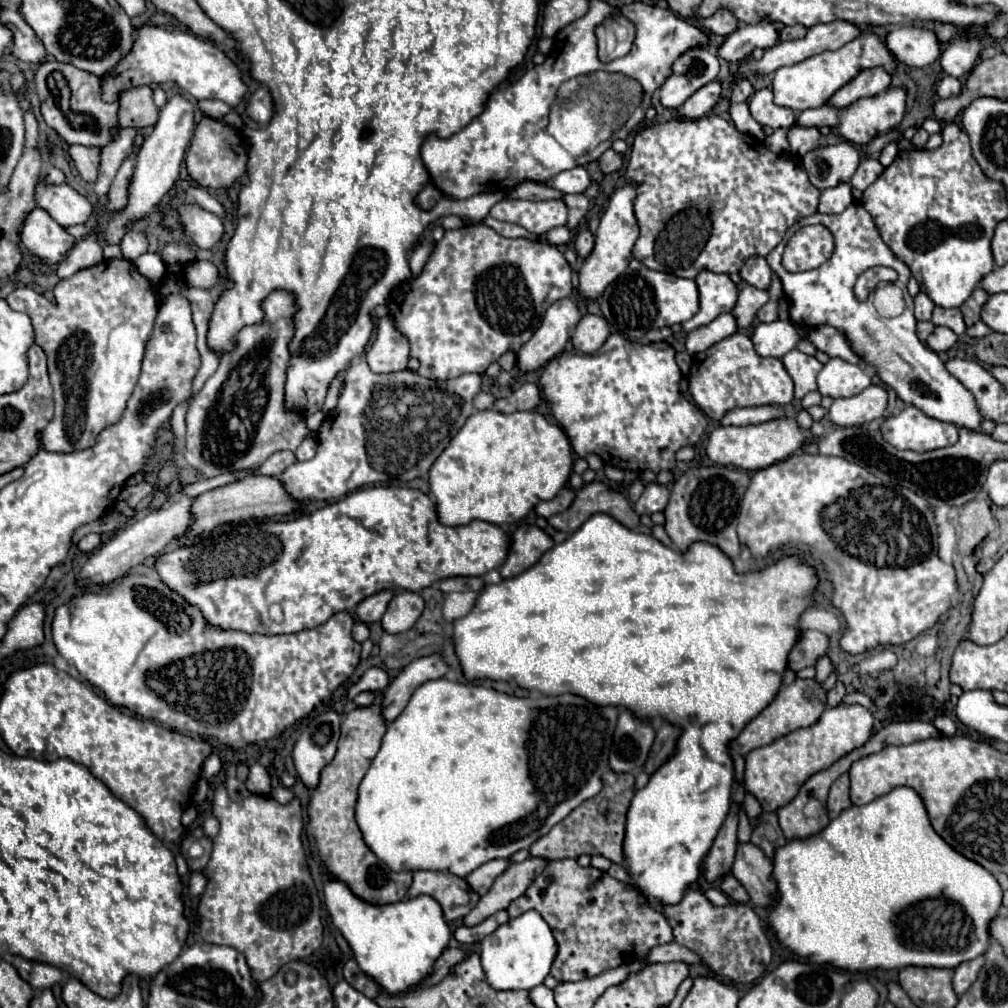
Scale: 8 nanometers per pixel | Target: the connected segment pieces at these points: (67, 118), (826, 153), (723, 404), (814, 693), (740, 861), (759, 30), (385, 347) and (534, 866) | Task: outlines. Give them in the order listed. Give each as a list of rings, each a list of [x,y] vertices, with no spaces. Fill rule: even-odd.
[[[46,60],[40,64],[36,72],[36,92],[42,104],[42,116],[46,124],[58,132],[68,144],[82,144],[82,146],[96,146],[104,148],[116,140],[120,132],[118,122],[118,100],[112,104],[102,100],[102,80],[90,72],[78,70],[72,64],[62,64],[56,60]]]
[[[846,140],[830,146],[820,146],[802,158],[810,182],[820,190],[850,182],[860,161],[861,156],[858,156],[856,148]]]
[[[732,334],[714,344],[710,350],[696,354],[688,380],[694,402],[712,420],[722,420],[722,416],[734,408],[764,404],[784,406],[794,398],[794,382],[782,360],[758,356],[752,348],[752,340],[744,334]]]
[[[796,678],[790,686],[780,688],[780,692],[774,696],[774,700],[752,720],[752,724],[748,724],[738,738],[734,738],[730,742],[730,750],[736,754],[746,756],[750,750],[758,748],[758,746],[766,746],[772,740],[786,736],[798,728],[808,728],[812,726],[820,714],[826,710],[826,690],[822,688],[822,684],[818,684],[816,680],[800,680]]]
[[[752,842],[738,844],[730,874],[746,888],[754,906],[768,908],[776,900],[776,884],[772,880],[772,860]]]
[[[764,18],[758,24],[744,24],[732,32],[718,50],[718,58],[726,62],[740,62],[752,54],[754,48],[770,48],[778,42],[776,24]]]
[[[384,316],[378,324],[376,340],[366,352],[366,362],[370,370],[376,374],[404,370],[410,358],[408,352],[410,352],[408,340],[396,330],[394,320],[390,316]]]
[[[526,858],[520,864],[510,864],[492,884],[492,888],[480,896],[476,908],[464,916],[464,926],[476,926],[498,910],[506,910],[512,900],[522,896],[536,876],[546,868],[544,858]]]

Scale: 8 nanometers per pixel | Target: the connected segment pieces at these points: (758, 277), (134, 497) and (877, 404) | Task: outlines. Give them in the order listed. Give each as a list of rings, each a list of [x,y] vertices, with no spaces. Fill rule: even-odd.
[[[752,256],[744,262],[744,266],[740,268],[740,278],[760,290],[766,290],[770,286],[770,278],[772,278],[772,270],[768,268],[766,258],[762,256]]]
[[[140,482],[140,484],[134,484],[134,486],[126,486],[122,492],[120,492],[120,496],[118,496],[118,500],[126,500],[130,506],[136,506],[146,494],[150,494],[154,490],[154,484],[150,484],[150,482]]]
[[[868,386],[852,398],[838,398],[828,410],[828,418],[836,426],[860,426],[880,418],[886,410],[888,394],[882,386]]]

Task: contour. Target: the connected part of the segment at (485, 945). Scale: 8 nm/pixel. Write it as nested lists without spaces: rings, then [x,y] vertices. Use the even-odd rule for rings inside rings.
[[[530,910],[518,918],[510,918],[506,924],[496,928],[490,936],[480,942],[482,968],[486,980],[496,990],[530,990],[544,982],[550,974],[550,966],[556,958],[556,940],[544,918]]]

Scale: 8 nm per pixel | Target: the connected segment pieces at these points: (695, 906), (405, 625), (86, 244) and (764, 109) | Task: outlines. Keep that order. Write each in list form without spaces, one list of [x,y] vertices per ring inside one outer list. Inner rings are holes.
[[[688,890],[684,900],[676,906],[664,906],[664,916],[670,920],[674,930],[674,942],[696,952],[704,966],[708,966],[716,976],[724,976],[734,984],[754,984],[764,976],[770,960],[772,948],[762,930],[760,918],[746,904],[730,902],[726,906],[710,904],[702,892]],[[732,940],[732,954],[730,954]]]
[[[396,592],[388,604],[388,610],[382,618],[382,626],[388,634],[400,634],[414,626],[418,616],[424,610],[424,600],[416,592]]]
[[[88,236],[86,240],[80,240],[70,252],[68,256],[58,264],[58,278],[64,280],[64,278],[70,278],[74,276],[78,270],[82,268],[90,268],[94,264],[100,264],[104,260],[102,256],[102,246],[96,242],[96,236]]]
[[[762,88],[756,90],[750,98],[750,112],[752,118],[760,124],[760,126],[770,126],[770,128],[790,128],[796,120],[796,114],[790,108],[782,108],[776,106],[772,100],[772,90],[770,88]]]

